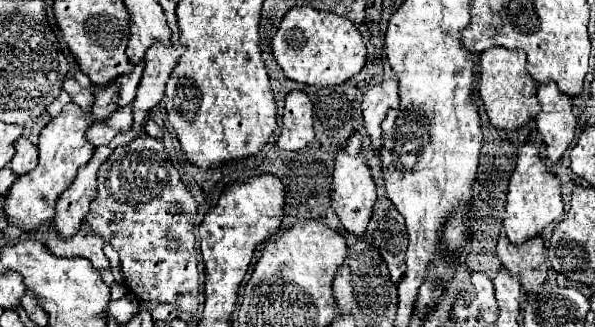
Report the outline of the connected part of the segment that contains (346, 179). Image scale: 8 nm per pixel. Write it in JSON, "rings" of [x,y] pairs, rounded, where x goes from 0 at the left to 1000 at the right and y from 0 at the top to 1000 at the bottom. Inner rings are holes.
{"rings":[[[570,446],[560,526],[560,569],[556,569],[556,630],[573,667],[573,685],[580,703],[593,716],[610,716],[617,697],[617,679],[624,667],[624,642],[630,624],[630,557],[624,538],[624,520],[613,495],[613,477],[603,465],[600,477],[583,471],[583,446]]]}

